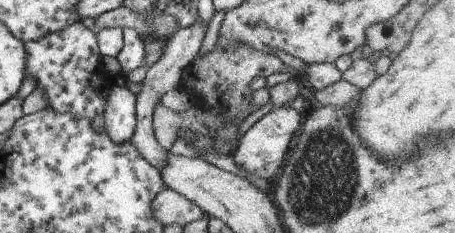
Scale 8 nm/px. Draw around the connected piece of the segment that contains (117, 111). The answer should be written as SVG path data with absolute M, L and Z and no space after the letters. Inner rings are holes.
M118 74L113 77L103 110L105 132L115 144L131 140L137 124L136 98L127 86L127 81Z

